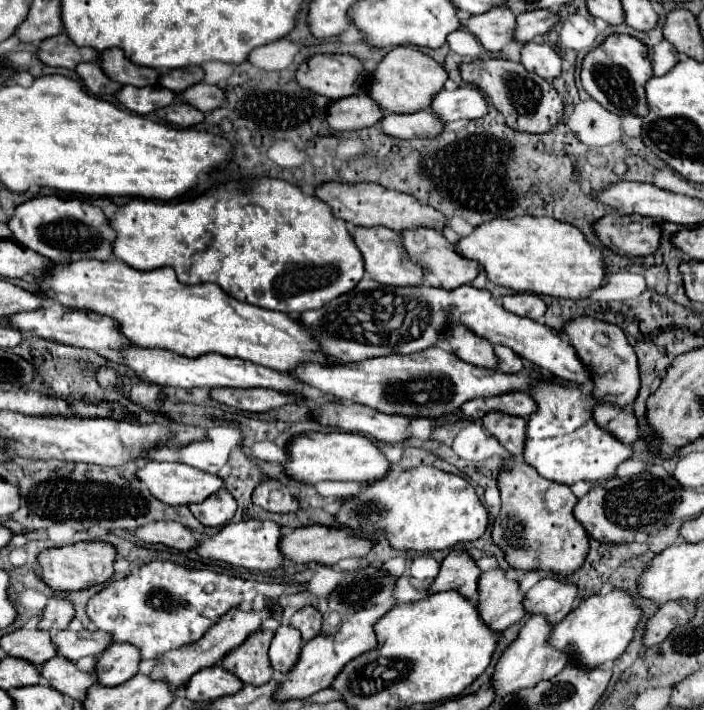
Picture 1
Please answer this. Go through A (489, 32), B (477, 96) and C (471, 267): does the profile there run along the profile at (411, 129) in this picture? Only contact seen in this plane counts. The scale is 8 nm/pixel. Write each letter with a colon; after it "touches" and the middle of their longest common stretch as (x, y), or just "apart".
A: apart
B: touches (438, 117)
C: apart

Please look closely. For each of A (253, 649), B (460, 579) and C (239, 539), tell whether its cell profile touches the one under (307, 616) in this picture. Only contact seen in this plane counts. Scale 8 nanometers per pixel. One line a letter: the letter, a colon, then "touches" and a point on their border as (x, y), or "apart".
A: apart
B: apart
C: apart

